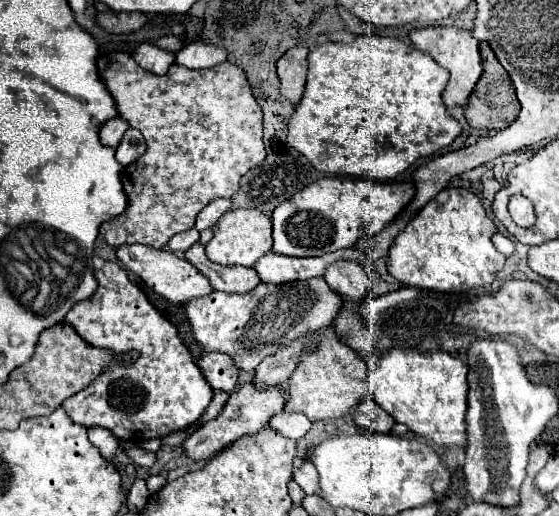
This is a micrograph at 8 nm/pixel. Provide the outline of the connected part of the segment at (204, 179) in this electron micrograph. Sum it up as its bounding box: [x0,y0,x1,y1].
[98,51,264,249]

